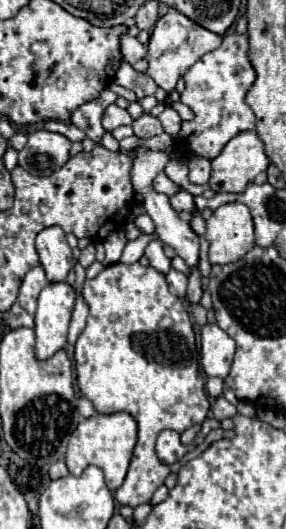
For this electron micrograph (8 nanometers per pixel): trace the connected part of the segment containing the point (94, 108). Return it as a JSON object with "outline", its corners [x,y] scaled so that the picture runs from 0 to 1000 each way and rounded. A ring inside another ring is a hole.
{"outline":[[[367,166],[367,170],[346,178],[346,185],[318,189],[318,193],[290,197],[276,208],[262,208],[255,219],[248,219],[248,231],[255,231],[269,242],[283,242],[325,268],[346,272],[353,261],[360,261],[360,253],[367,253],[367,242],[353,238],[353,219],[360,219],[367,204],[374,204],[381,197],[395,197],[409,185],[416,185],[416,181],[409,181],[402,174],[388,174],[381,166]]]}

